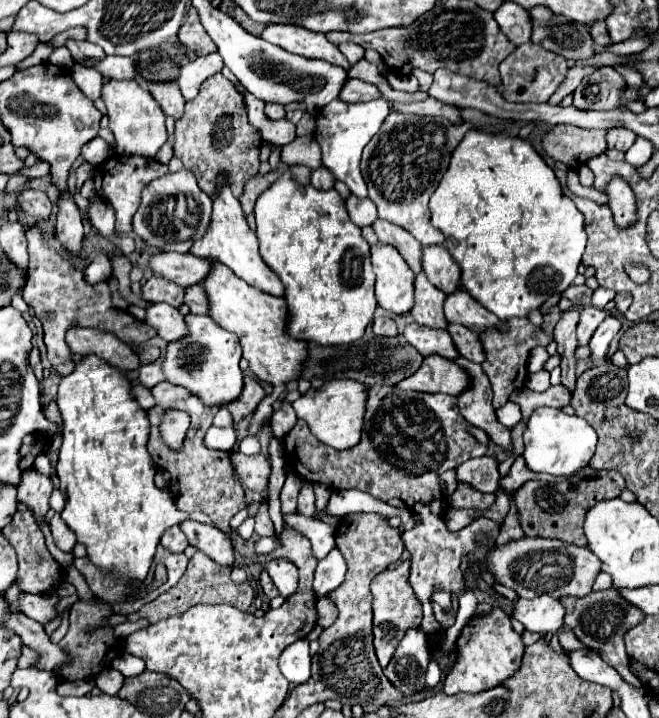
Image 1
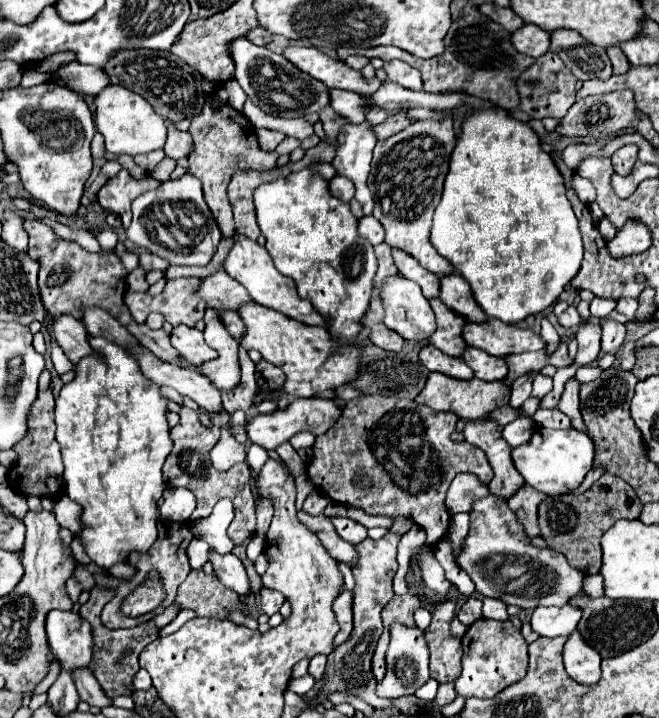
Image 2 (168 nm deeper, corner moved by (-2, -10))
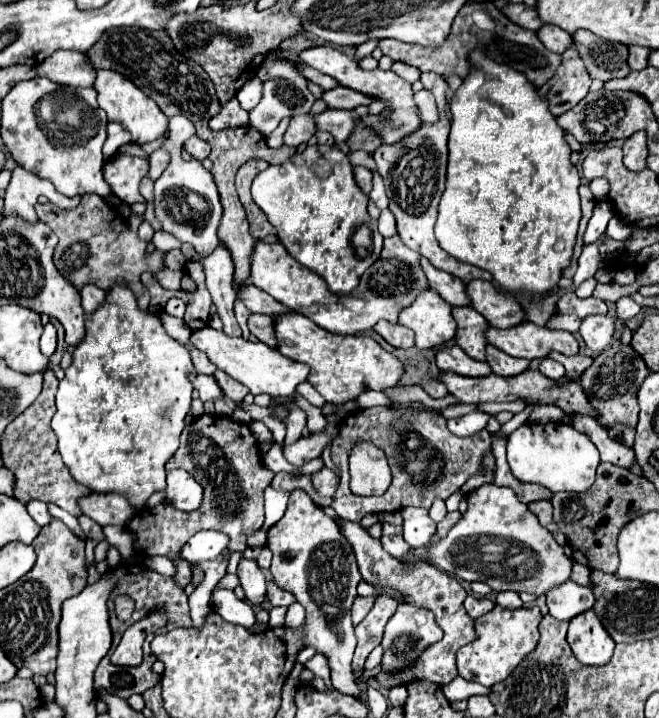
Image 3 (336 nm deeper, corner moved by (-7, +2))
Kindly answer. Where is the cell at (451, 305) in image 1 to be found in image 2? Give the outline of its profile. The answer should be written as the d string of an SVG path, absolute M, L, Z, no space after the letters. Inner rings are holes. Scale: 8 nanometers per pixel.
M494 318L484 324L468 322L464 326L464 340L468 346L480 348L496 358L506 358L510 354L546 348L546 342L532 330L512 324L502 324L500 320Z

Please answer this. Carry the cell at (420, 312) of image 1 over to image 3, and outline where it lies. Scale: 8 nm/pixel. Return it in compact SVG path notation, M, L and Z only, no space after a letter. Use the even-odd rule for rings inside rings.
M455 306L453 318L457 322L457 332L455 332L457 346L461 346L471 358L485 360L487 340L483 332L485 328L489 328L489 322L471 306Z

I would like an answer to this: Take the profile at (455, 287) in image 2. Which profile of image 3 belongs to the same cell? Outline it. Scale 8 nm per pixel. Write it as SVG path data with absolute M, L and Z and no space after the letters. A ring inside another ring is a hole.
M471 280L465 284L465 292L471 300L471 306L485 316L485 320L495 328L507 328L525 320L525 314L517 300L511 296L503 296L491 282L487 280Z

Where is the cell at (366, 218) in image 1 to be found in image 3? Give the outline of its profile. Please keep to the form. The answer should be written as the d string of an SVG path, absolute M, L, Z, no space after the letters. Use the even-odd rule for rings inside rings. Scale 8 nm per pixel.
M381 210L379 218L377 218L377 224L379 224L379 234L381 236L393 236L397 230L395 230L395 218L389 210Z

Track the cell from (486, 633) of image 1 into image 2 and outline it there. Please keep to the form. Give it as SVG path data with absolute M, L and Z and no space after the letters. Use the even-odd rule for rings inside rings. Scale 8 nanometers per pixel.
M482 618L468 628L462 638L462 674L454 682L456 692L464 698L494 698L506 686L526 676L528 668L528 642L524 640L518 626L512 622L496 622Z

